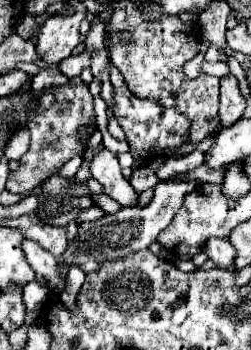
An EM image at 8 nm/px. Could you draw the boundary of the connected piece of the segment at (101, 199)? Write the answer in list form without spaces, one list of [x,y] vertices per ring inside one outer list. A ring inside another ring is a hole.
[[[91,192],[91,196],[95,197],[96,203],[107,213],[113,214],[121,209],[121,206],[111,198],[104,194],[94,194]]]

